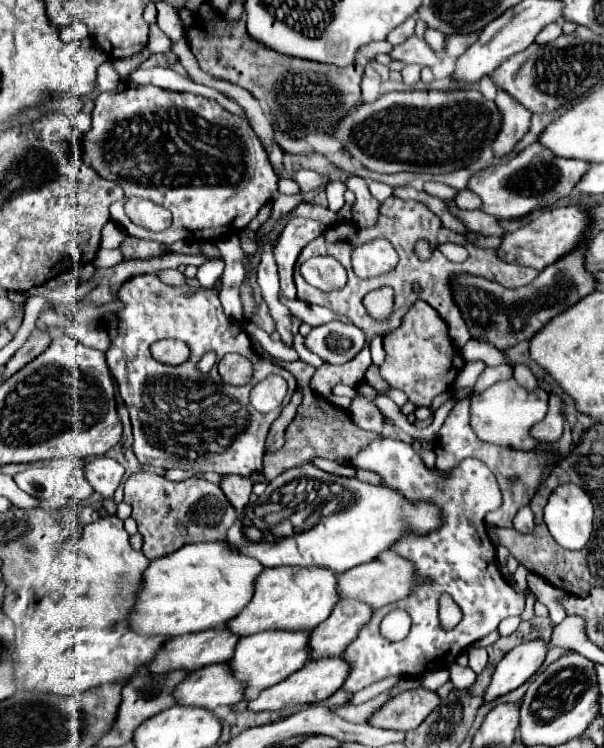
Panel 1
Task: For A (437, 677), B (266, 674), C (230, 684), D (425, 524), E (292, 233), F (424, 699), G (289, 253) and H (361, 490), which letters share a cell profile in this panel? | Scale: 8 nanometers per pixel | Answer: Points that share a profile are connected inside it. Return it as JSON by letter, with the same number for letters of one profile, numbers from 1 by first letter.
{"A":1,"B":2,"C":3,"D":4,"E":5,"F":6,"G":5,"H":4}

